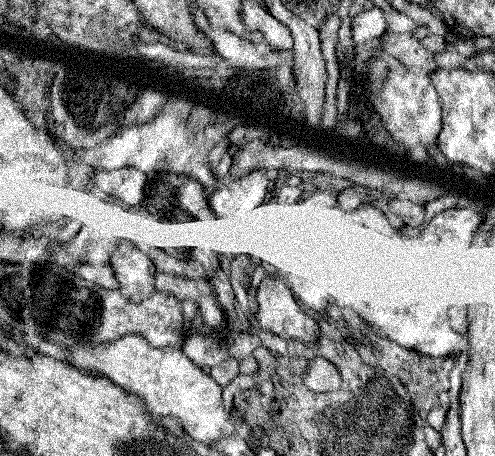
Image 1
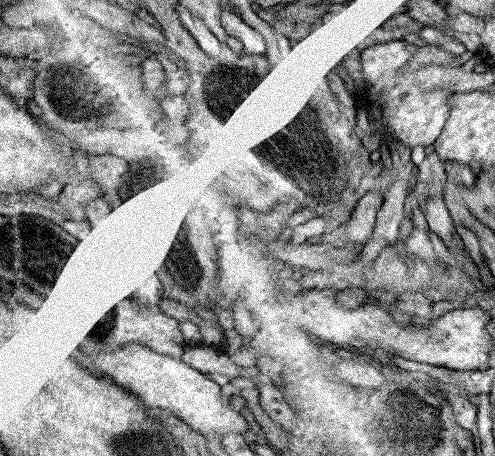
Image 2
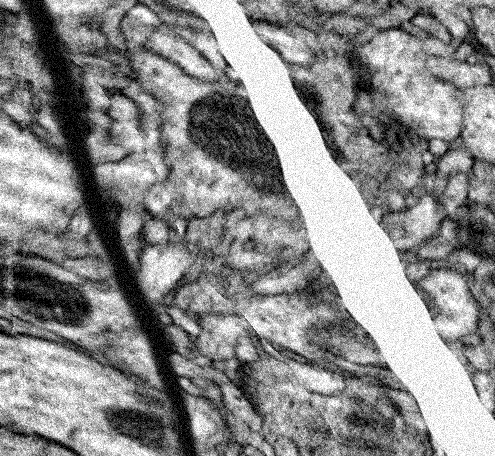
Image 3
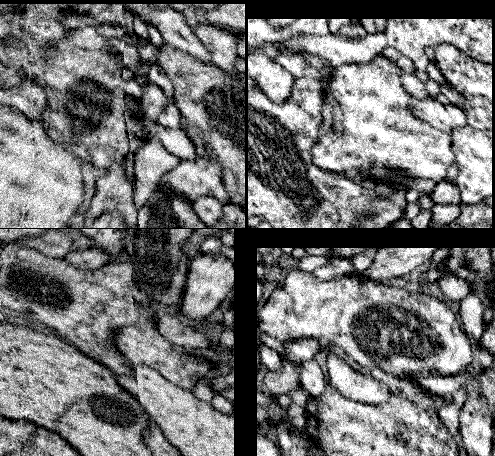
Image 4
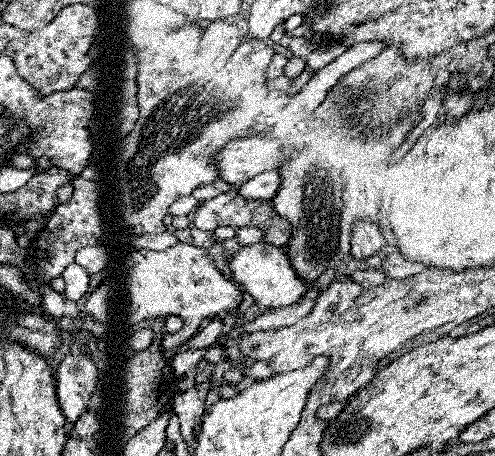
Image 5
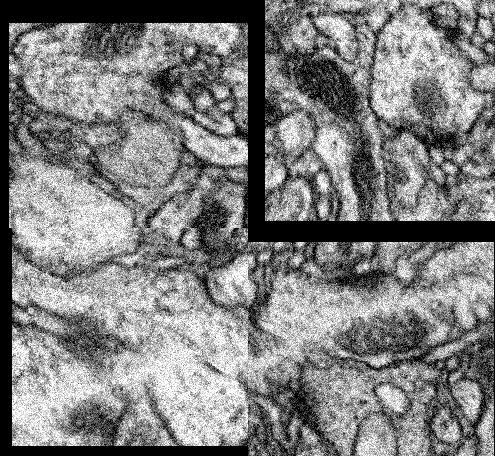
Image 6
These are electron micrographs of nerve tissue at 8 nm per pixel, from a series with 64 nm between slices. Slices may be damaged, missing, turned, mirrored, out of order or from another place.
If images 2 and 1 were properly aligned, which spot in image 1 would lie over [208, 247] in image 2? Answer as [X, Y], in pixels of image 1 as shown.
[199, 201]

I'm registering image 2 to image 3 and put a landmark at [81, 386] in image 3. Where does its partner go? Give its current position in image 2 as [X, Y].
[86, 414]

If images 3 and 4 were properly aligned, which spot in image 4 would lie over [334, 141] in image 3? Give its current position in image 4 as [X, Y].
[310, 183]

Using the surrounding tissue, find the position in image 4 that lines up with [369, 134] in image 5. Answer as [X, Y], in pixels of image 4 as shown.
[88, 122]

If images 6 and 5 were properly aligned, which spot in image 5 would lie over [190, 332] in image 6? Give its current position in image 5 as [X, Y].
[325, 343]

